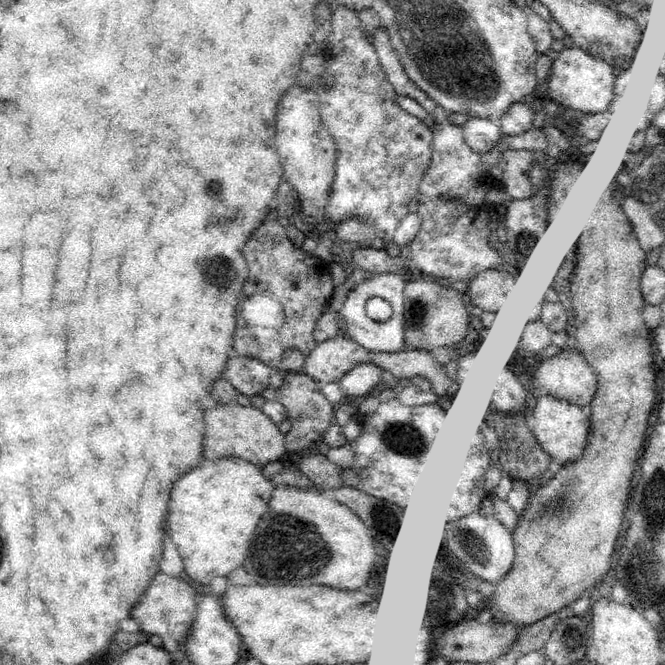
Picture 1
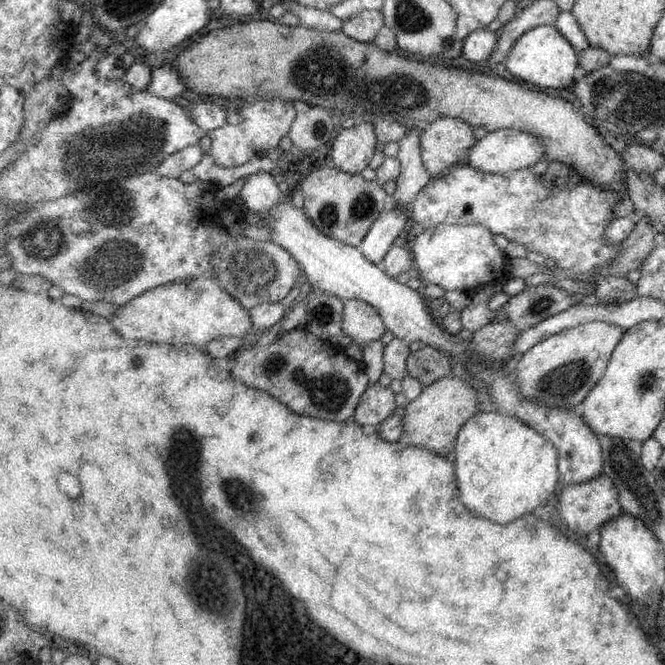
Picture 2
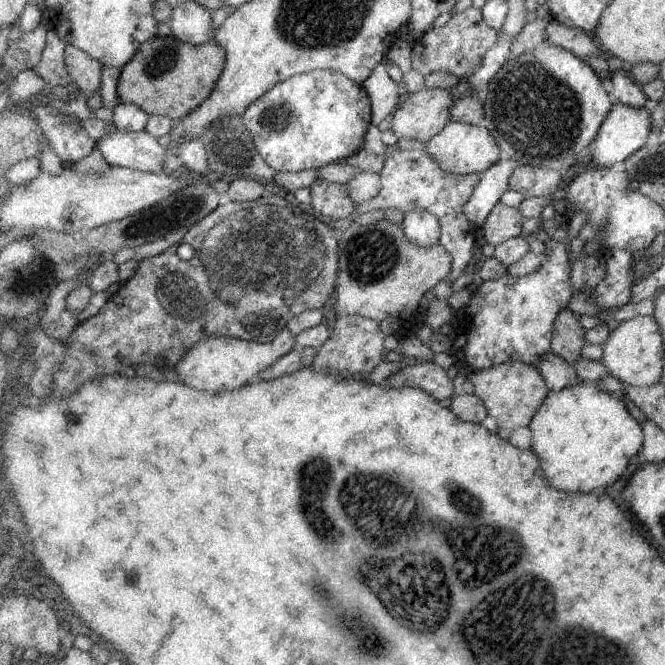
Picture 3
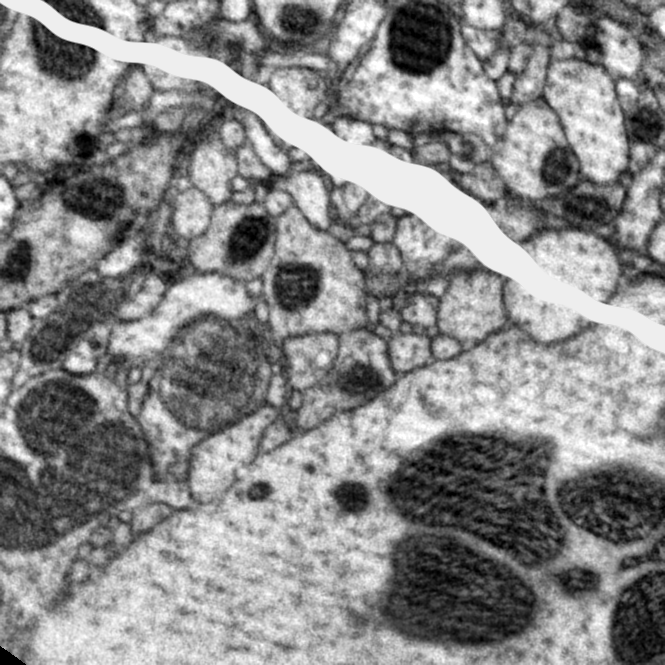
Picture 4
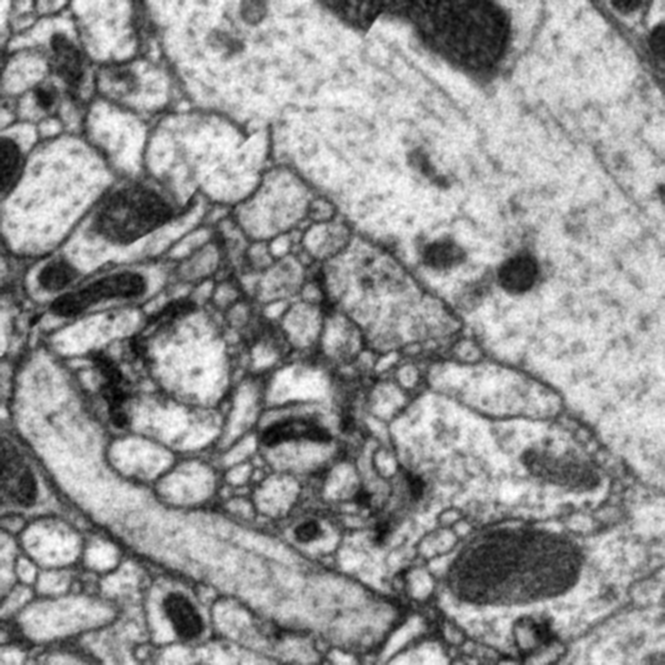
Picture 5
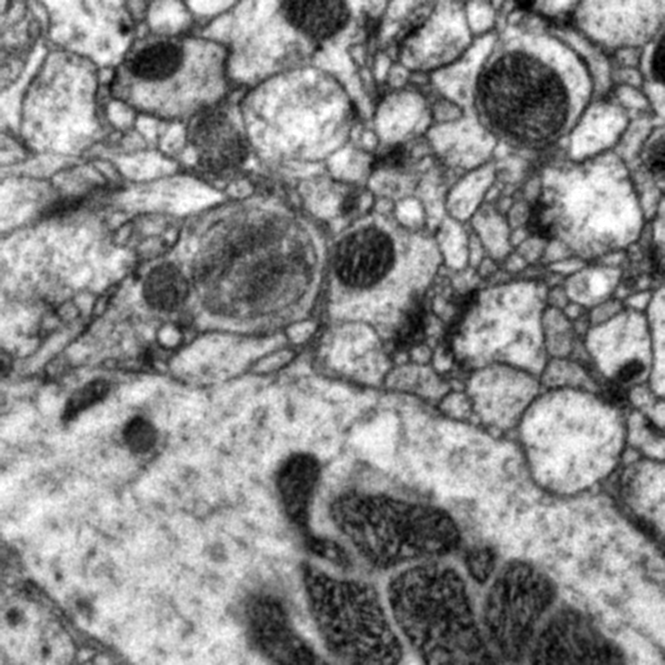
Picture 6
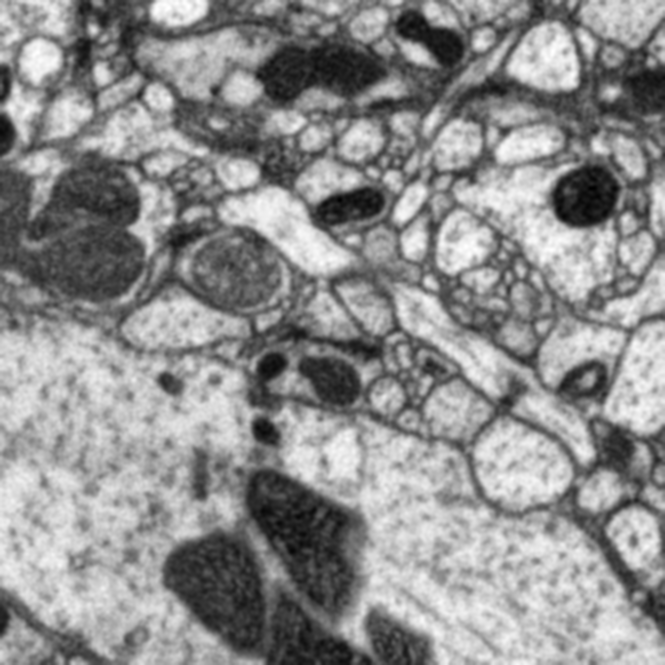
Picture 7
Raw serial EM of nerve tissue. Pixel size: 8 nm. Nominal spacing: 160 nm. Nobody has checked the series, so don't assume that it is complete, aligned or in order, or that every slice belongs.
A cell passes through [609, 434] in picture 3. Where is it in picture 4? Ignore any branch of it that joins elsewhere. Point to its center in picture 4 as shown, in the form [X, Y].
[565, 272]

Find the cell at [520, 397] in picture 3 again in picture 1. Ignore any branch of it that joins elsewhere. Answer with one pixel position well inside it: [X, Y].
[231, 431]

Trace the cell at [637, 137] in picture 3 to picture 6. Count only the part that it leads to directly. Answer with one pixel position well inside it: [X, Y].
[605, 122]

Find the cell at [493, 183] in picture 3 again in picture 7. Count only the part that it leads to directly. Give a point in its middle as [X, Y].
[417, 238]

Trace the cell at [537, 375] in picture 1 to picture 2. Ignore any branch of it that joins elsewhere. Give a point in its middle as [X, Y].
[447, 142]

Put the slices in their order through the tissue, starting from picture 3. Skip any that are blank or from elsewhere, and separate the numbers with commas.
3, 6, 4, 7, 2, 5, 1

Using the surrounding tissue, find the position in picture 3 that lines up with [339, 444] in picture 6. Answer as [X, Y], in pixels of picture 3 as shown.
[336, 444]

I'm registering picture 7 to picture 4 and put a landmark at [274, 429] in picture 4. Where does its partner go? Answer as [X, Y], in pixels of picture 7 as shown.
[248, 350]

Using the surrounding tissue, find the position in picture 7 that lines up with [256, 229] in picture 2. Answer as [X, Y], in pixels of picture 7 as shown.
[243, 230]

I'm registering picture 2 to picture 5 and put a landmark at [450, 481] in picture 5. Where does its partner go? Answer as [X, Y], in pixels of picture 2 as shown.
[198, 211]

